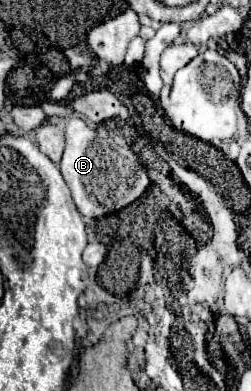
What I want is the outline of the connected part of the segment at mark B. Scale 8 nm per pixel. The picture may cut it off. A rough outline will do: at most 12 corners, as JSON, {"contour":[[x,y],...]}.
{"contour":[[71,116],[59,170],[85,218],[129,206],[151,184],[127,144]]}

